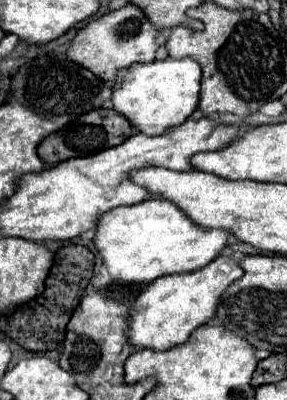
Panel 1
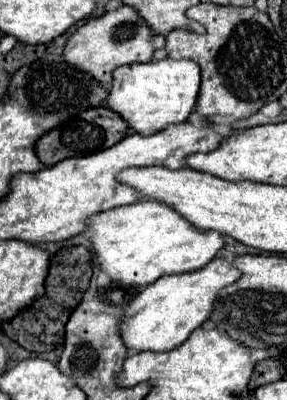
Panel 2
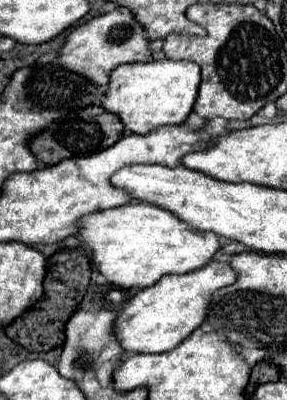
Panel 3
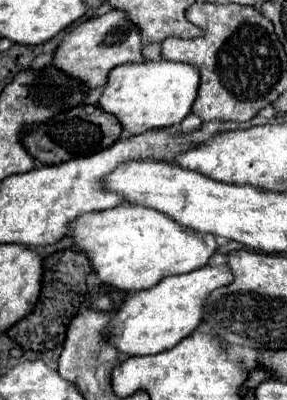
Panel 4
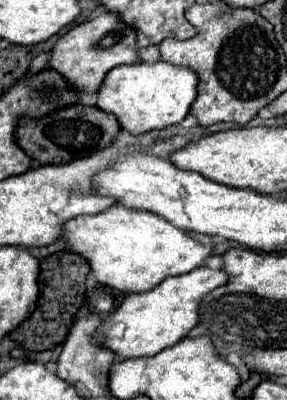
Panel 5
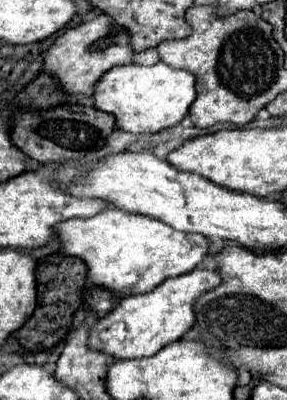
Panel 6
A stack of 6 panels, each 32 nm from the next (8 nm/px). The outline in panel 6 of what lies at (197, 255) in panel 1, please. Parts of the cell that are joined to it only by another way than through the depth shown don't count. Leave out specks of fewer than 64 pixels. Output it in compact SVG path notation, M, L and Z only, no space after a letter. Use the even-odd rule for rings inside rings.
M108 206L90 218L66 220L56 228L60 228L60 252L80 256L86 262L88 278L94 284L124 296L150 292L166 278L194 270L208 254L208 238L178 232L158 218L126 212L116 206Z

